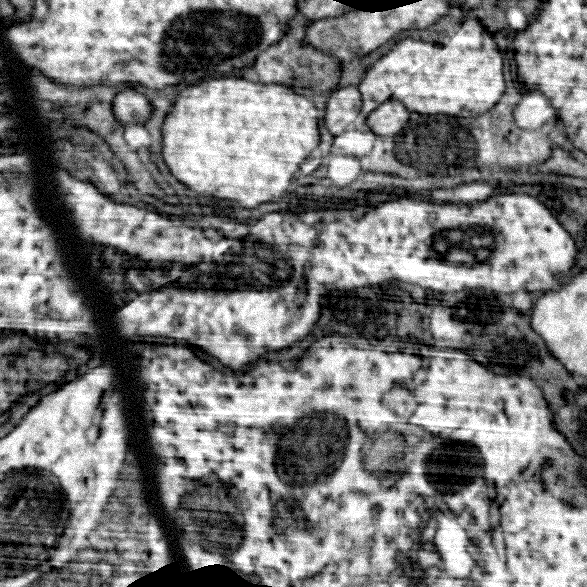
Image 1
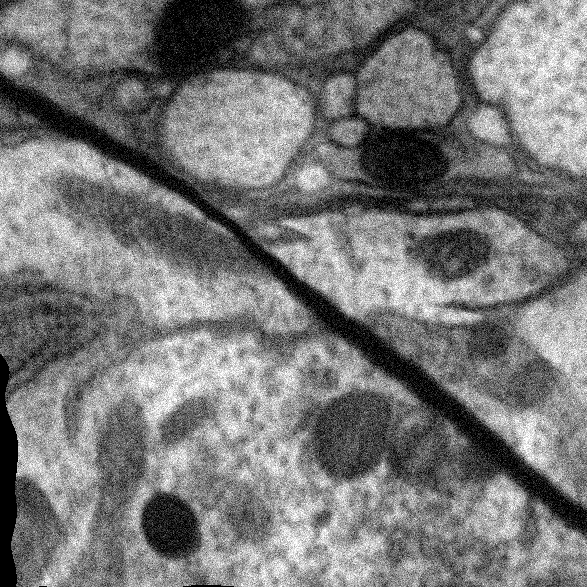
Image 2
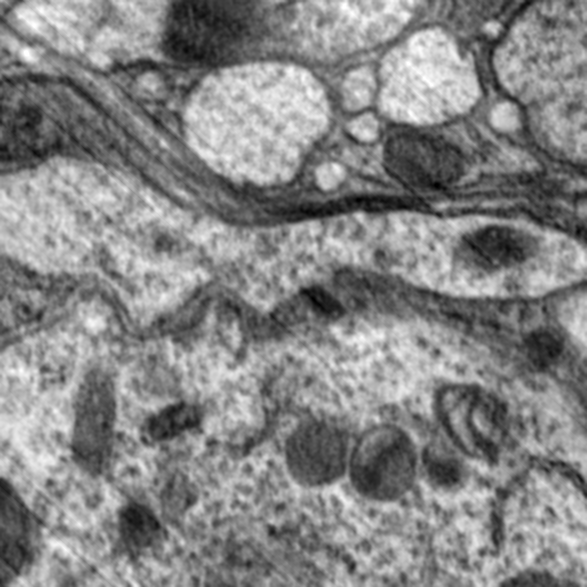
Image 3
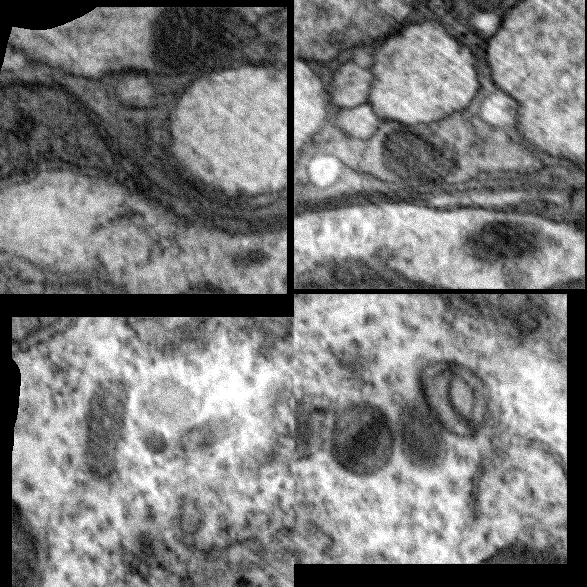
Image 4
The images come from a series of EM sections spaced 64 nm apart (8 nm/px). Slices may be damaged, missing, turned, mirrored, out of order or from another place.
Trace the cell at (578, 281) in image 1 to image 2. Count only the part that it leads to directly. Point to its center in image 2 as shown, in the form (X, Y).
(577, 332)

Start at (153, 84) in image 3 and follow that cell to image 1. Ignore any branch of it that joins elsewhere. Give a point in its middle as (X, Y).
(131, 108)

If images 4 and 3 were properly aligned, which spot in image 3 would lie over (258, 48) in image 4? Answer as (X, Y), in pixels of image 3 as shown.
(265, 41)

